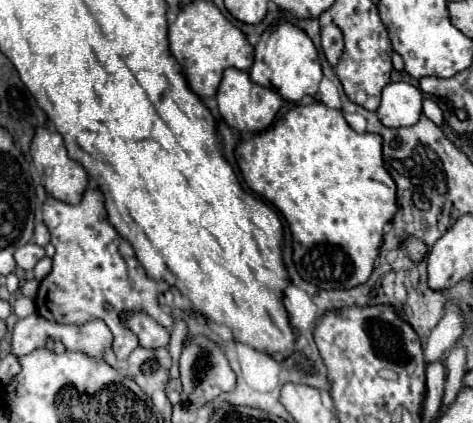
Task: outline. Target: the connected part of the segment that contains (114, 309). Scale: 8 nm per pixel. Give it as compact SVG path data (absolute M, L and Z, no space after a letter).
M88 188L84 194L84 200L78 206L70 206L66 202L56 200L54 196L46 196L46 202L42 204L42 216L44 216L44 224L48 226L48 230L52 234L50 242L54 244L56 254L54 254L52 272L40 282L40 288L36 294L36 306L38 306L40 316L44 316L48 320L64 322L64 324L84 324L84 322L88 322L88 318L102 318L114 334L112 350L118 356L118 360L126 360L138 344L136 336L128 328L124 328L124 324L120 322L122 310L146 310L158 324L172 330L174 318L168 312L164 312L156 300L162 290L168 290L168 284L164 280L158 282L158 280L148 278L144 268L140 266L140 262L134 256L128 256L130 250L120 250L122 238L108 222L108 214L104 208L104 196L98 188Z

